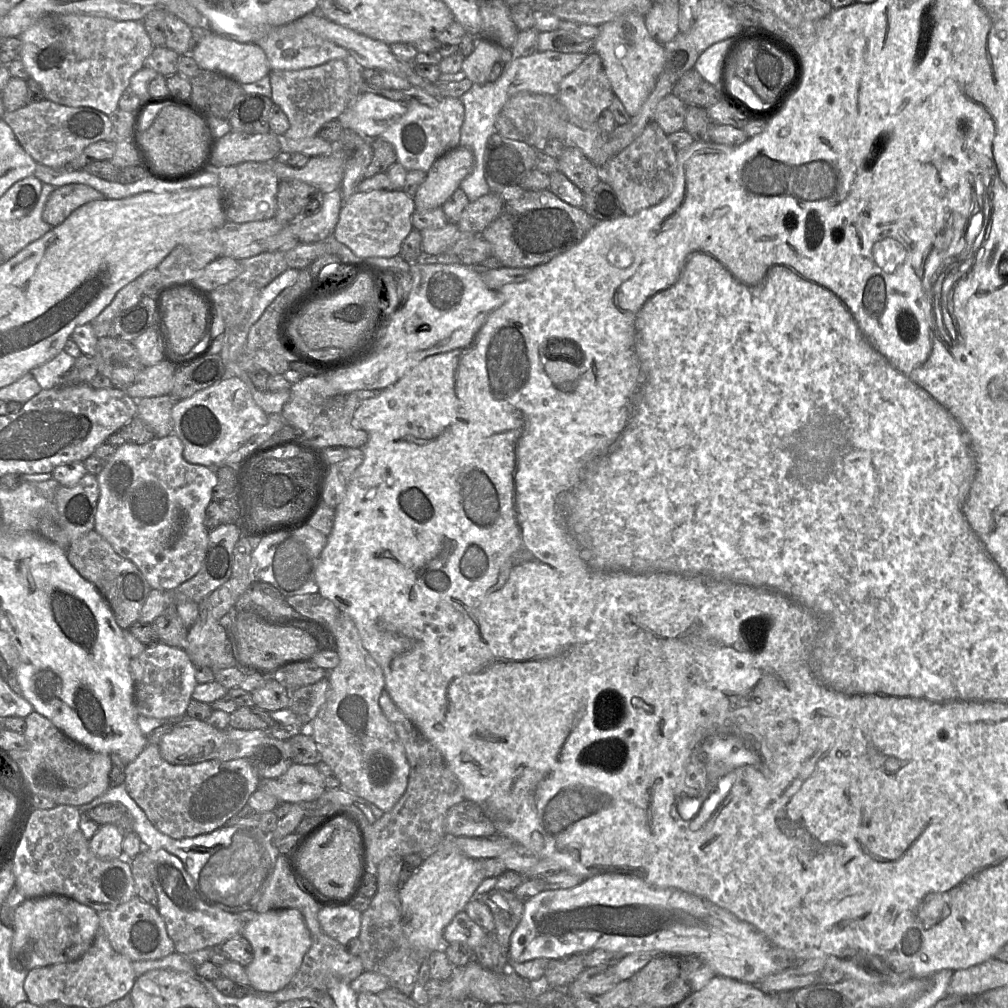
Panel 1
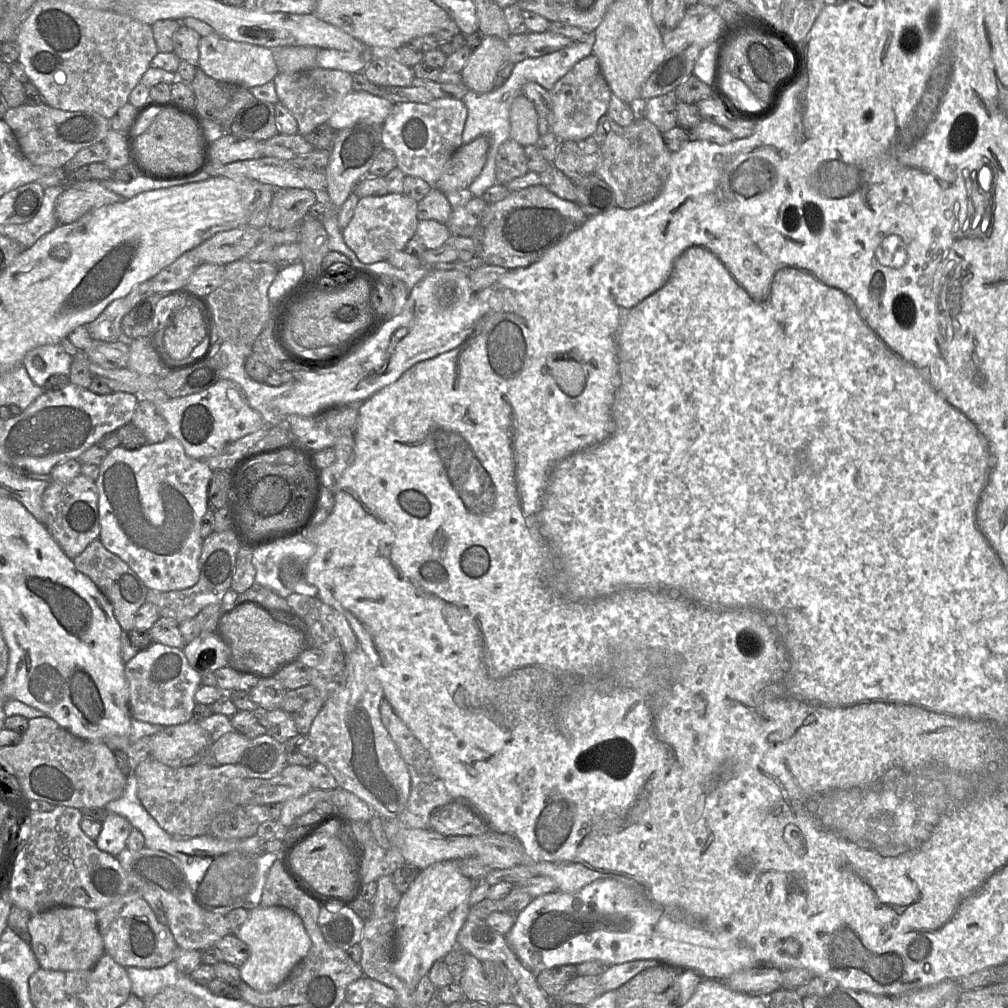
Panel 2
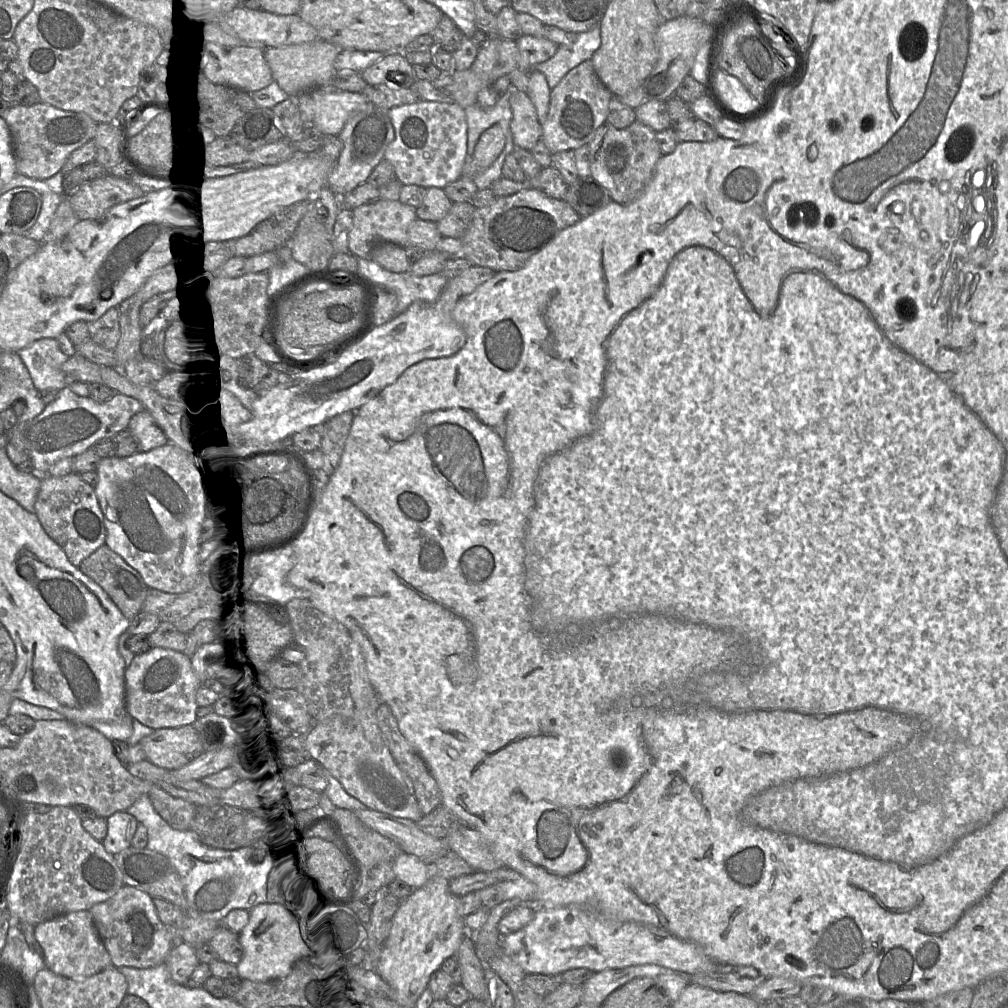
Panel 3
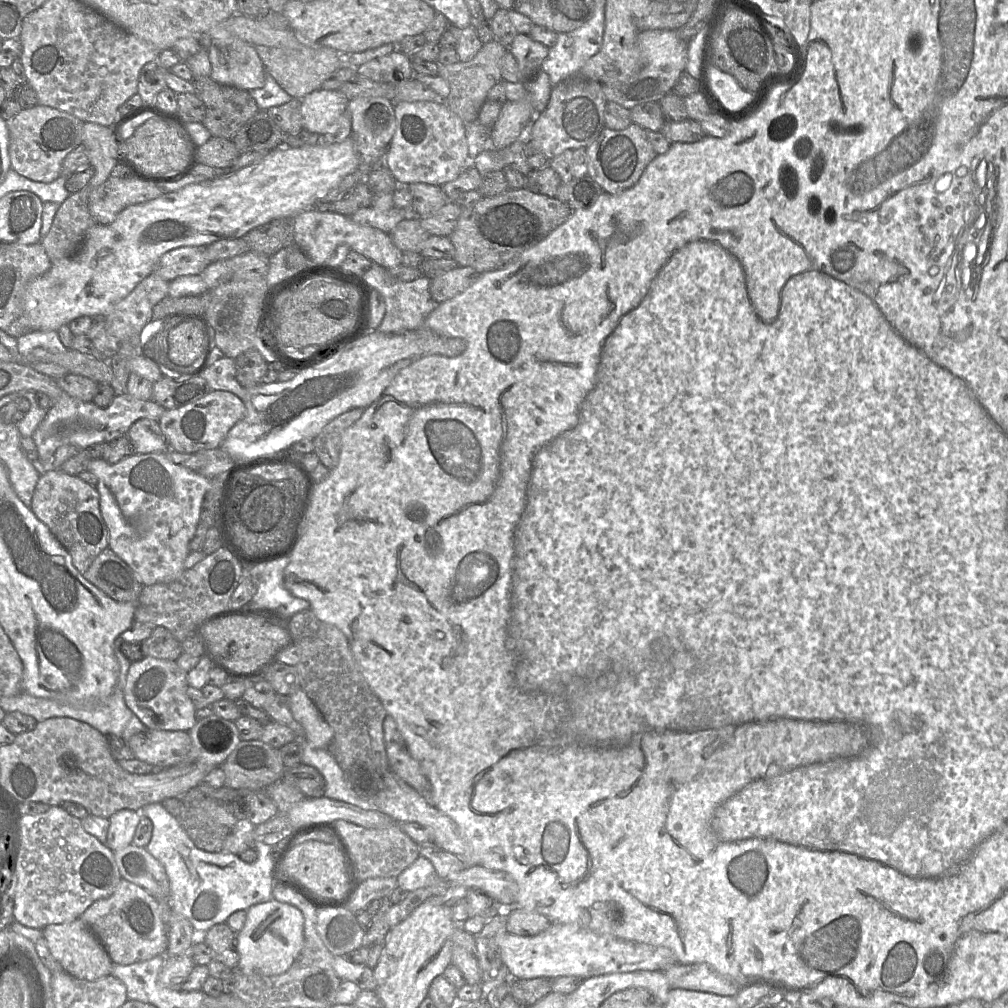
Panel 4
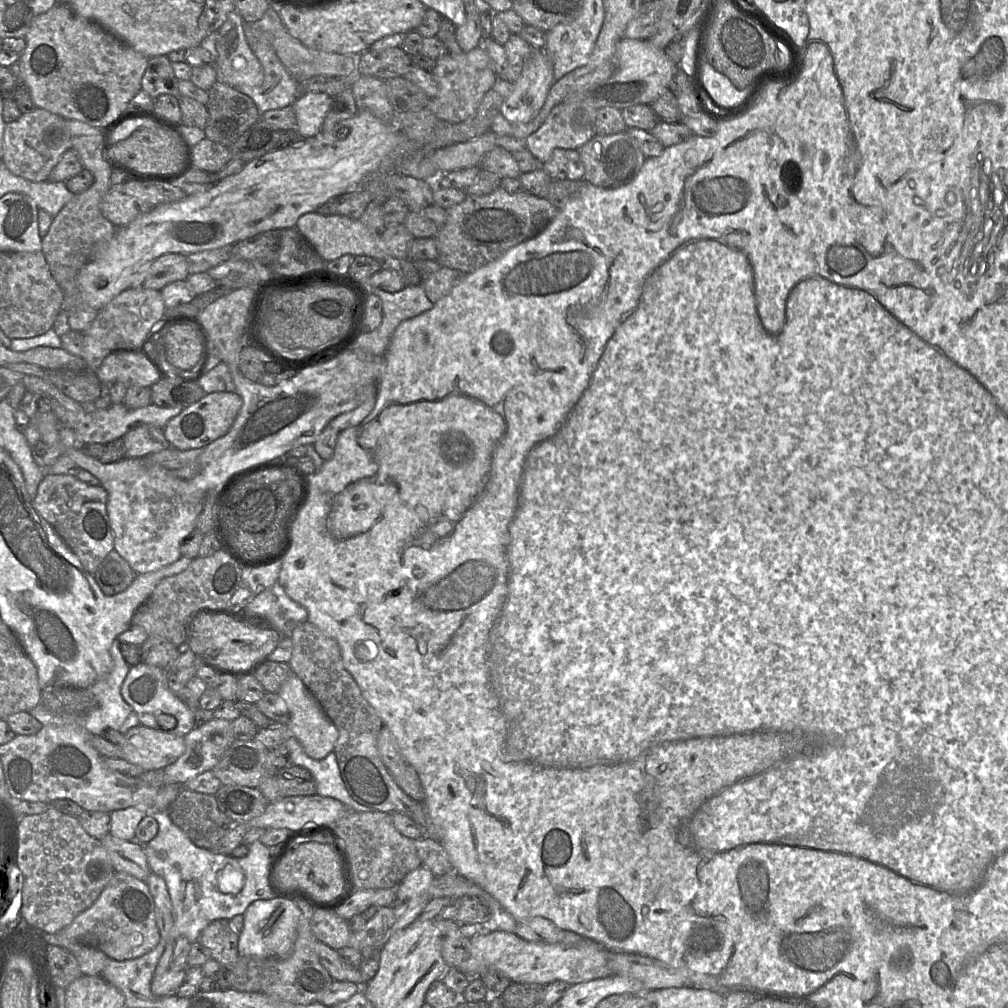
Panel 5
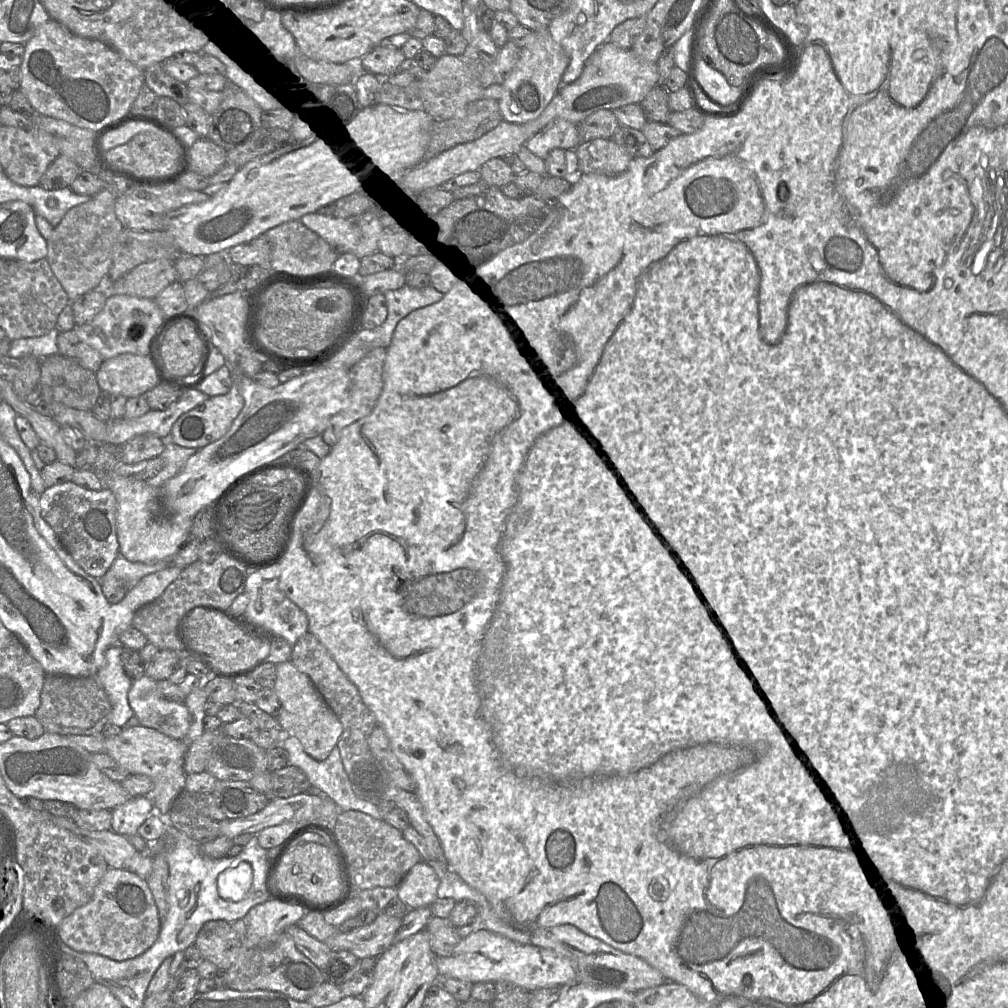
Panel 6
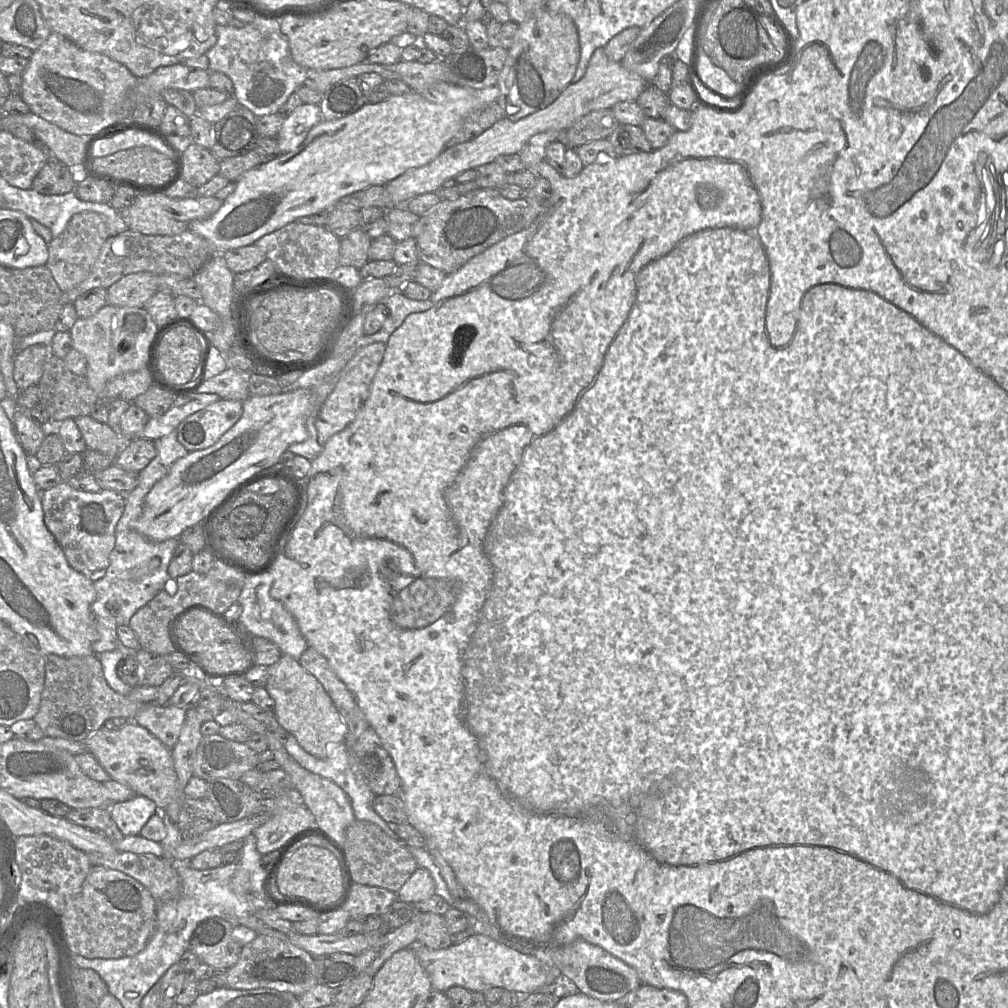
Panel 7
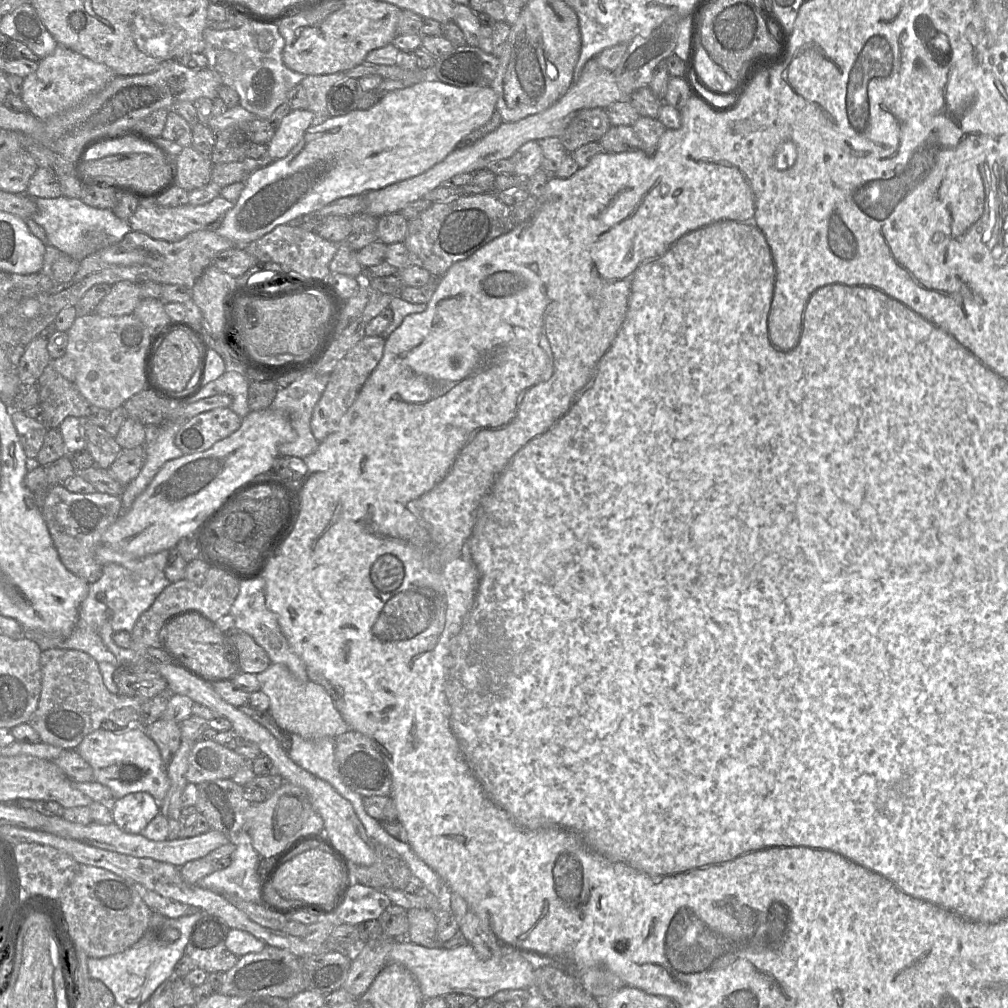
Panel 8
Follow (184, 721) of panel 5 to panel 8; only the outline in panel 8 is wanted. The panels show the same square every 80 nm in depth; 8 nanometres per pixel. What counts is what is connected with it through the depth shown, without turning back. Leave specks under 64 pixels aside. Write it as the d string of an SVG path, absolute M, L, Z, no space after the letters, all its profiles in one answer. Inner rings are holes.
M159 718L147 726L145 731L158 746L162 761L167 767L181 743L180 723Z

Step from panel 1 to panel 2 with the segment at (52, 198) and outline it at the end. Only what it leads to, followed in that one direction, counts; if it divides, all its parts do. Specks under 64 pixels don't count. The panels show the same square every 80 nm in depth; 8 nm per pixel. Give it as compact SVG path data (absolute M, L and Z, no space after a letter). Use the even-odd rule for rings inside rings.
M97 180L80 181L65 186L55 201L55 215L59 224L69 224L93 209L121 200Z

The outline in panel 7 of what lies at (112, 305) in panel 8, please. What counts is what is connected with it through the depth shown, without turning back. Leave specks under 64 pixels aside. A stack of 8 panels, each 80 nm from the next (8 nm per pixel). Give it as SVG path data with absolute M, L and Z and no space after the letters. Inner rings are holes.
M144 271L122 277L107 288L106 304L143 307L157 292L157 276Z

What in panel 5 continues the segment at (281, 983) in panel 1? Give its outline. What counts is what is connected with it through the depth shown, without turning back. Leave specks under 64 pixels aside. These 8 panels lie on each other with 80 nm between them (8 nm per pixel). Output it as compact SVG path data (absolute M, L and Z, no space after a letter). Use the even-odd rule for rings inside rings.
M274 897L255 901L243 914L244 924L238 937L239 956L286 958L293 950L301 910L294 901Z

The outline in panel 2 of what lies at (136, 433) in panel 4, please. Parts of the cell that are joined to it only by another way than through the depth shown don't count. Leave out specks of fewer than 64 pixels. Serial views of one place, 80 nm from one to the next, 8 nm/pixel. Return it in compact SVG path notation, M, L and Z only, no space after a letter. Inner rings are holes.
M140 400L138 402L131 423L143 432L146 444L160 443L169 437L166 420L150 401Z

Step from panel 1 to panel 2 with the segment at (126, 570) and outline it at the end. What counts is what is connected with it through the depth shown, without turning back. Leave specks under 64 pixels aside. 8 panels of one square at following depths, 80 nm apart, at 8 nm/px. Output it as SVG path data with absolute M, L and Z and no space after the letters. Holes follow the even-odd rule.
M100 539L91 542L86 549L73 559L78 571L88 576L111 603L114 616L123 631L134 629L134 621L140 607L146 602L148 588L140 577L120 557L107 550Z

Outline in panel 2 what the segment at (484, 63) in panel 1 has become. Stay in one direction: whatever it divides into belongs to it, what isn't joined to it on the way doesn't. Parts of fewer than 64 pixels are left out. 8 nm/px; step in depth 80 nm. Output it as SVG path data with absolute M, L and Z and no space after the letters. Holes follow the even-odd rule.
M484 36L461 72L463 83L474 92L488 93L495 89L496 75L507 62L506 42L496 36Z

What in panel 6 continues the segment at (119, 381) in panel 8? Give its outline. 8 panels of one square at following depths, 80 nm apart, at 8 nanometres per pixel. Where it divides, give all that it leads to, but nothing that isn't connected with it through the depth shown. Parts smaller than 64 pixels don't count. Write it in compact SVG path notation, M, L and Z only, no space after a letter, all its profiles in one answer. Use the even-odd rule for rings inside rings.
M107 295L103 308L89 322L75 325L80 342L99 352L103 360L124 353L146 356L152 337L165 318L154 299L128 295Z

